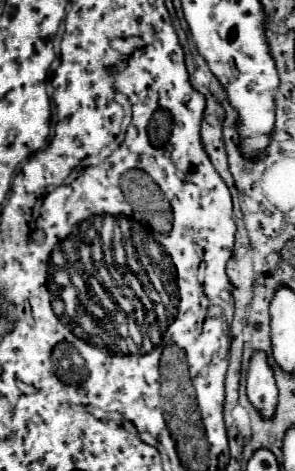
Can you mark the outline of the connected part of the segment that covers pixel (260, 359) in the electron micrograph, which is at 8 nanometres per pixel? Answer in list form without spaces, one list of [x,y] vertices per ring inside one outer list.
[[[253,353],[247,375],[247,397],[263,419],[273,419],[277,407],[277,385],[265,353]]]

